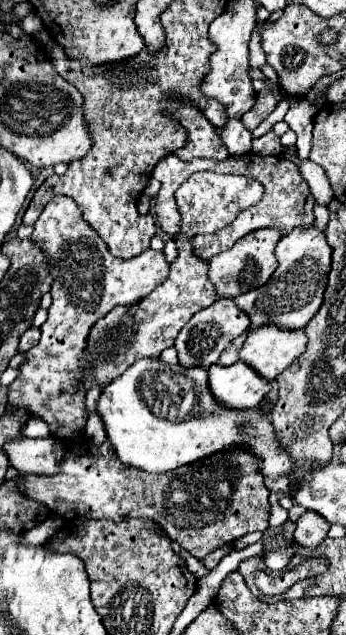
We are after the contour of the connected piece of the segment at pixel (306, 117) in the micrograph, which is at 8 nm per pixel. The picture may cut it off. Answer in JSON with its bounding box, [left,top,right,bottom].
[284,98,318,158]

